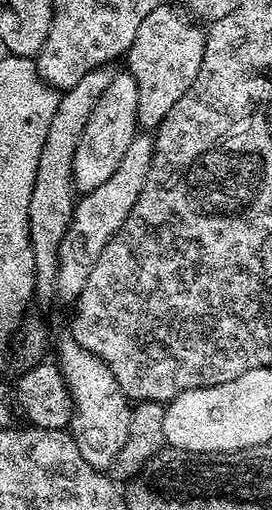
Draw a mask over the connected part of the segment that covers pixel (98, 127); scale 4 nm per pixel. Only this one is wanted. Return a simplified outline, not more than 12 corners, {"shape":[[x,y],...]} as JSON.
{"shape":[[115,73],[94,106],[72,169],[88,193],[138,132],[137,82]]}

